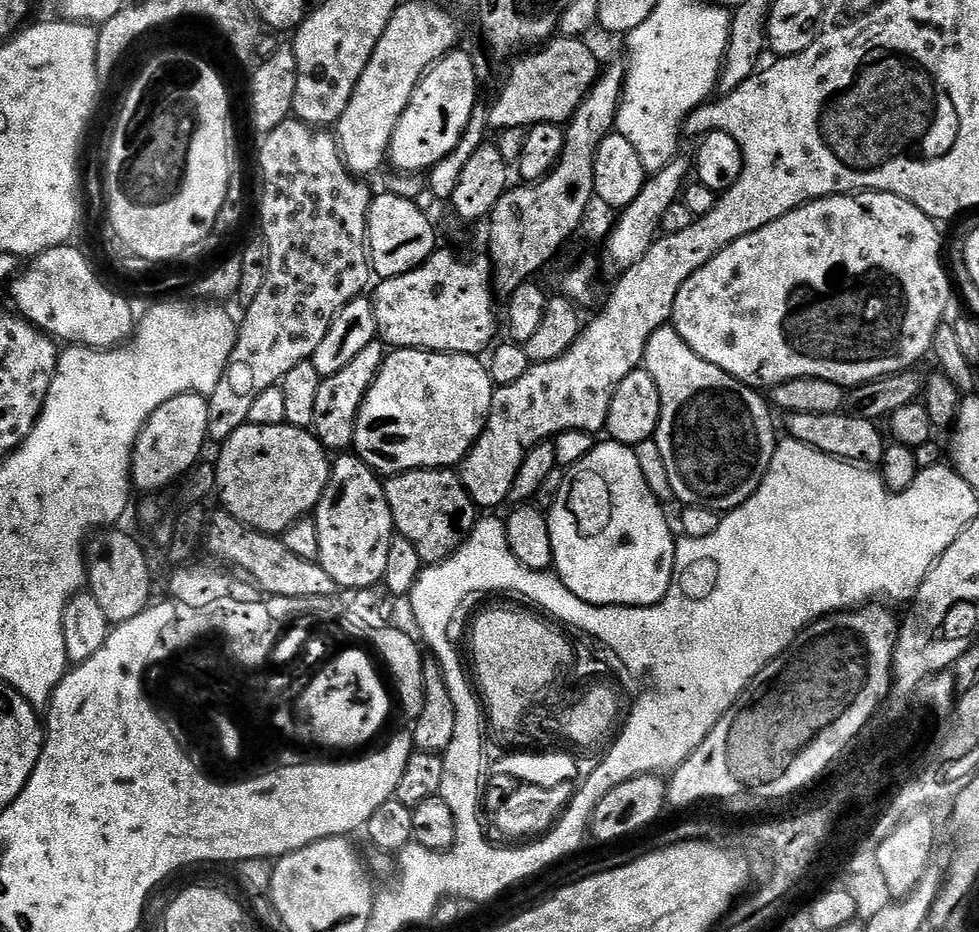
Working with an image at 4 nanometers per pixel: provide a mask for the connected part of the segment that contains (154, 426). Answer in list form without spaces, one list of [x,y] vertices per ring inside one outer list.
[[[198,392],[178,394],[178,398],[170,398],[170,402],[162,402],[158,410],[141,430],[136,443],[132,461],[132,482],[137,493],[156,494],[167,484],[179,481],[188,475],[205,455],[204,444],[209,443],[208,427],[210,426],[210,410],[208,396]]]

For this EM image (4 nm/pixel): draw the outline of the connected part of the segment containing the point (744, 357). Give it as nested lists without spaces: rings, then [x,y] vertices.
[[[889,192],[837,194],[804,204],[790,214],[762,226],[762,230],[754,230],[754,234],[738,238],[733,244],[714,254],[714,258],[710,258],[710,262],[706,262],[702,270],[688,279],[682,290],[678,290],[674,313],[676,333],[687,342],[690,350],[694,350],[694,354],[698,354],[698,358],[706,358],[706,362],[718,366],[718,370],[726,370],[726,374],[730,374],[735,380],[757,390],[771,390],[794,378],[826,378],[826,382],[834,382],[851,390],[874,378],[915,369],[916,363],[924,355],[927,357],[931,353],[936,332],[947,317],[944,315],[948,312],[948,299],[954,296],[954,284],[950,279],[949,269],[945,261],[944,264],[940,261],[940,232],[936,228],[939,228],[937,221],[918,210],[918,206]]]

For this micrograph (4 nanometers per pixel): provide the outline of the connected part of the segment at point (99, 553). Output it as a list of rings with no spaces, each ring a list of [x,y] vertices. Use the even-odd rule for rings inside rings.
[[[120,530],[97,531],[86,544],[87,591],[94,594],[94,599],[114,626],[138,618],[138,614],[145,612],[154,600],[152,568],[143,546],[130,533],[116,531]]]

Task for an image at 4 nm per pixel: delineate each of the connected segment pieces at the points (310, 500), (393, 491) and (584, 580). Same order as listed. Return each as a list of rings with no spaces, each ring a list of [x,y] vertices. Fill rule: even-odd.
[[[287,422],[278,426],[246,423],[221,448],[215,465],[223,511],[268,536],[280,536],[294,522],[315,513],[332,478],[333,461],[321,437]]]
[[[419,468],[387,477],[383,485],[393,529],[413,543],[414,550],[418,550],[418,558],[425,565],[441,564],[450,558],[472,533],[478,519],[478,509],[455,471]]]
[[[611,438],[605,441],[605,444],[604,441],[597,443],[590,454],[567,473],[562,490],[552,507],[547,509],[550,542],[554,546],[554,571],[570,594],[578,594],[582,602],[619,608],[649,608],[660,604],[672,585],[677,537],[672,536],[668,516],[644,477],[644,468],[636,457],[637,449]]]

